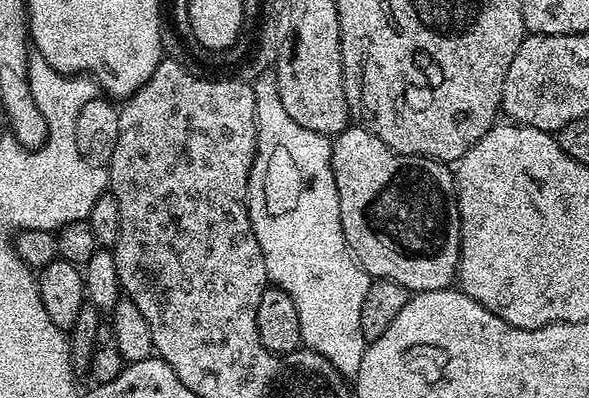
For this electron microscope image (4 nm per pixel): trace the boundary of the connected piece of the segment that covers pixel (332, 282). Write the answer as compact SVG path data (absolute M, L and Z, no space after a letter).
M274 71L262 72L254 80L253 87L259 146L247 180L247 213L265 258L268 281L285 290L293 302L297 302L303 344L333 362L342 376L354 377L369 343L361 330L361 306L365 306L365 294L369 294L373 280L347 247L347 239L341 230L339 195L331 165L332 141L321 134L313 134L313 130L305 130L305 126L297 126L297 122L289 118L285 106L281 106L281 94L277 94Z

